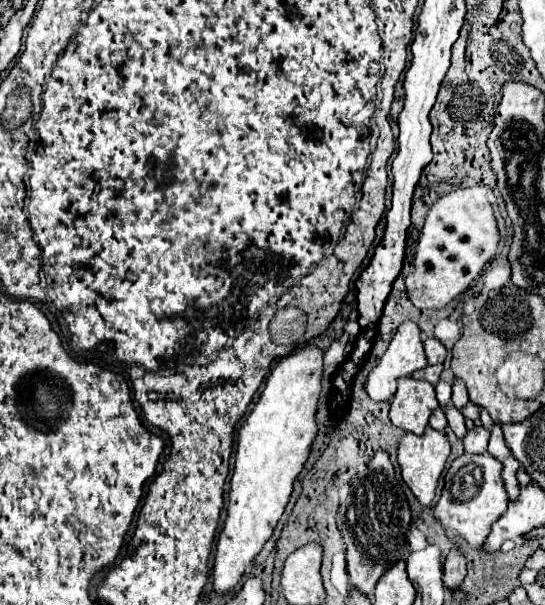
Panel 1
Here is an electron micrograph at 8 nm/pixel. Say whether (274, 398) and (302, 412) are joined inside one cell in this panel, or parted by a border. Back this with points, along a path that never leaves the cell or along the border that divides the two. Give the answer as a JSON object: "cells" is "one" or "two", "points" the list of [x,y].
{"cells":"one","points":[[289,408]]}

